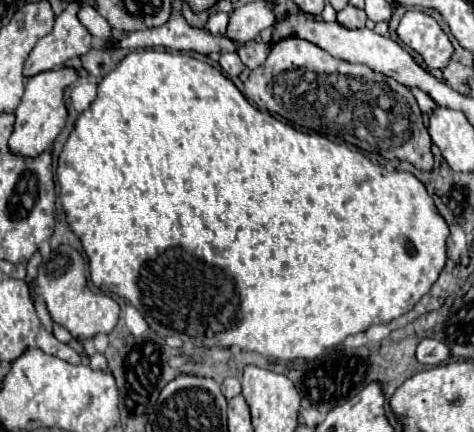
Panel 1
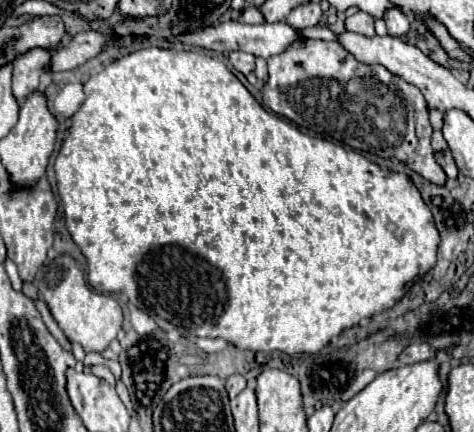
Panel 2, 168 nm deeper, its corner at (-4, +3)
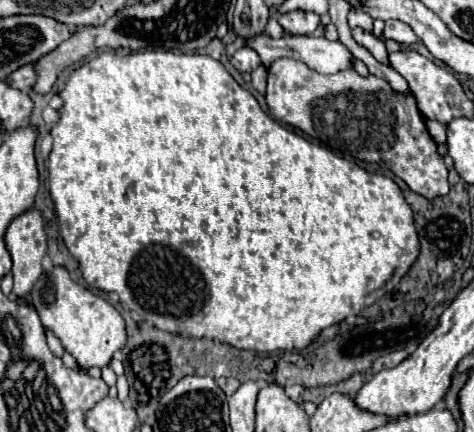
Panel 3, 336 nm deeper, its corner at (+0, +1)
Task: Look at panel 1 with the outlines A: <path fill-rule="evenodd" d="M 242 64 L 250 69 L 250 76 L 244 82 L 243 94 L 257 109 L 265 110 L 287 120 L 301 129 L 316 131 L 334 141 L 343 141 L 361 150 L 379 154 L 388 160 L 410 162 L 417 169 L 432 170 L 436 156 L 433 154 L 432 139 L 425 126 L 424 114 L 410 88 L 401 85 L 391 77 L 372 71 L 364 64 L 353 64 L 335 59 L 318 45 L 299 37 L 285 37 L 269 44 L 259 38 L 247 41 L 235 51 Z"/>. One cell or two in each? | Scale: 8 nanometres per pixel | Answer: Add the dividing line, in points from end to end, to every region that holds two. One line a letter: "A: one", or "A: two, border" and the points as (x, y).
A: two, border (270, 44), (270, 50), (263, 63), (251, 70)

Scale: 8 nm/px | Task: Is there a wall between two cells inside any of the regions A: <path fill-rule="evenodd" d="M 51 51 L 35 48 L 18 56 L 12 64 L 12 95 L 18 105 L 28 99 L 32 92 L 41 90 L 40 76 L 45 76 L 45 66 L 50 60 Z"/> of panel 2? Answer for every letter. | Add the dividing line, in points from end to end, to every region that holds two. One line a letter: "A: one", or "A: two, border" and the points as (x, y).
A: one

